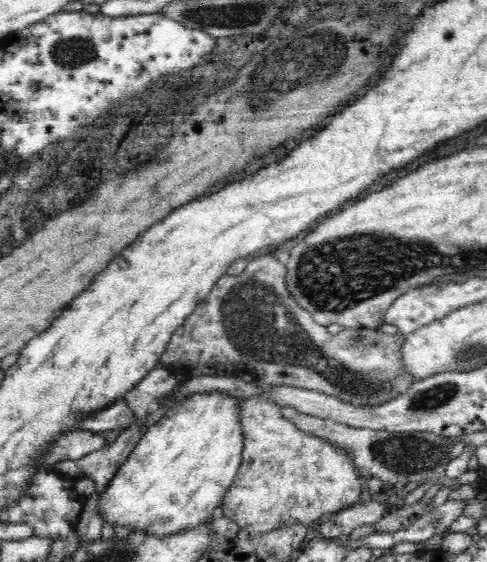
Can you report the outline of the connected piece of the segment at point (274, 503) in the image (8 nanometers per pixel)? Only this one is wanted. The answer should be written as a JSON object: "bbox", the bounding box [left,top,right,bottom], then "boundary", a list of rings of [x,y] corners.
{"bbox":[220,397,364,534],"boundary":[[[263,397],[246,398],[238,412],[244,448],[234,482],[220,506],[222,516],[248,534],[267,534],[297,523],[308,527],[325,514],[360,502],[364,481],[357,476],[350,453],[297,429],[283,417],[279,405]]]}

